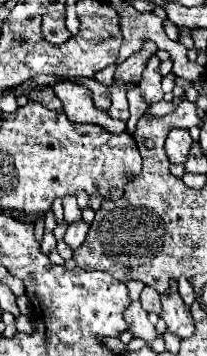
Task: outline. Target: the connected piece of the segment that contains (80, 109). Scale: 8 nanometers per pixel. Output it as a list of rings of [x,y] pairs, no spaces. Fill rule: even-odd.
[[[63,80],[55,86],[55,92],[59,100],[63,102],[63,110],[67,118],[75,124],[97,124],[109,130],[111,134],[125,132],[126,123],[121,120],[113,120],[107,112],[95,106],[93,92],[89,88],[77,86],[69,80]]]

